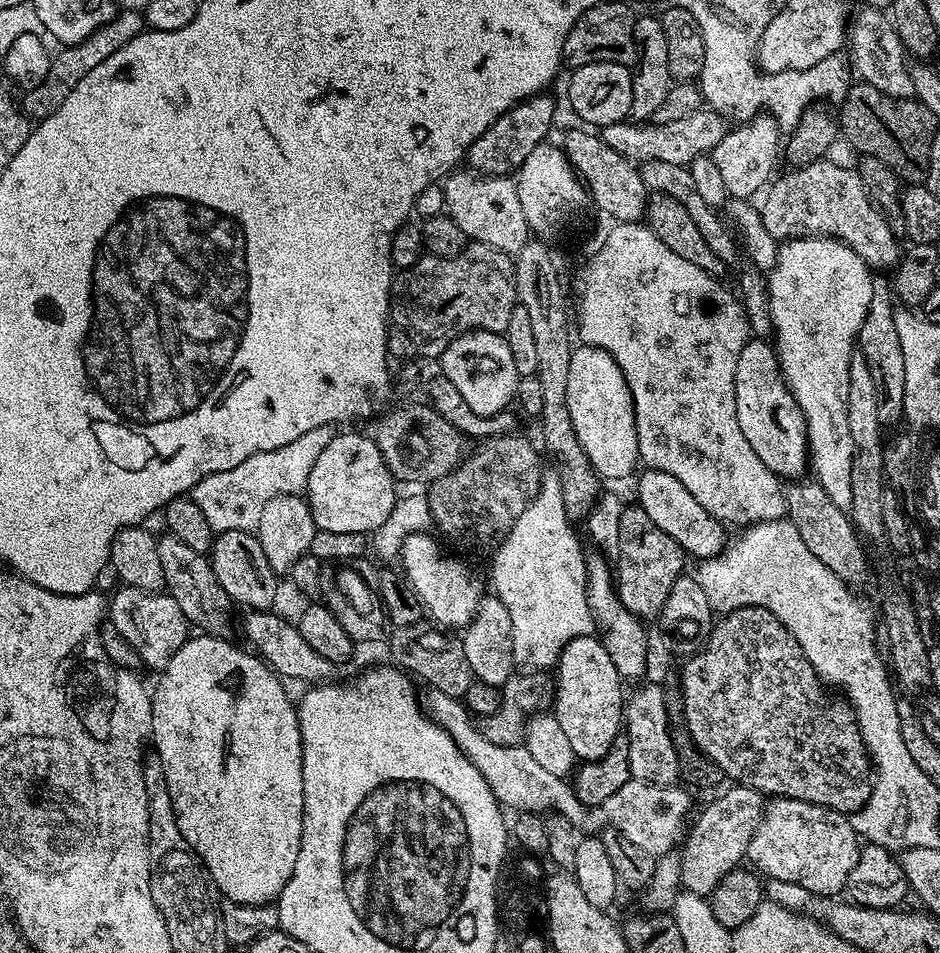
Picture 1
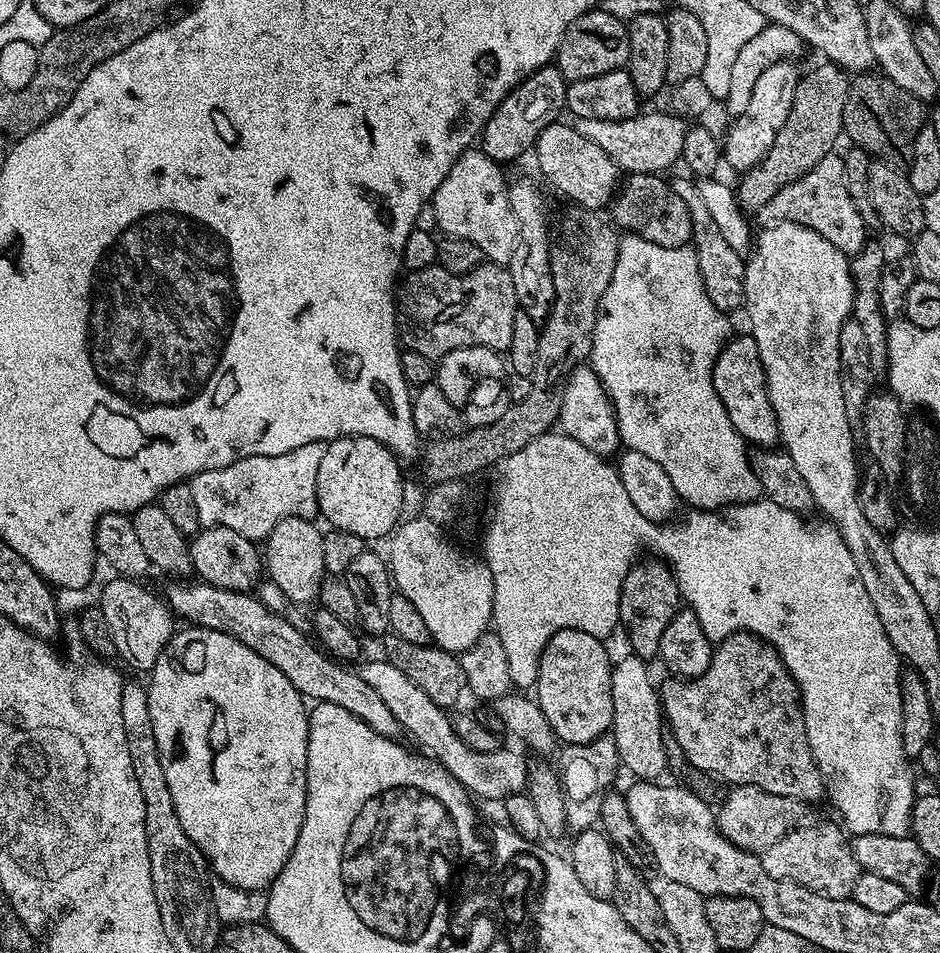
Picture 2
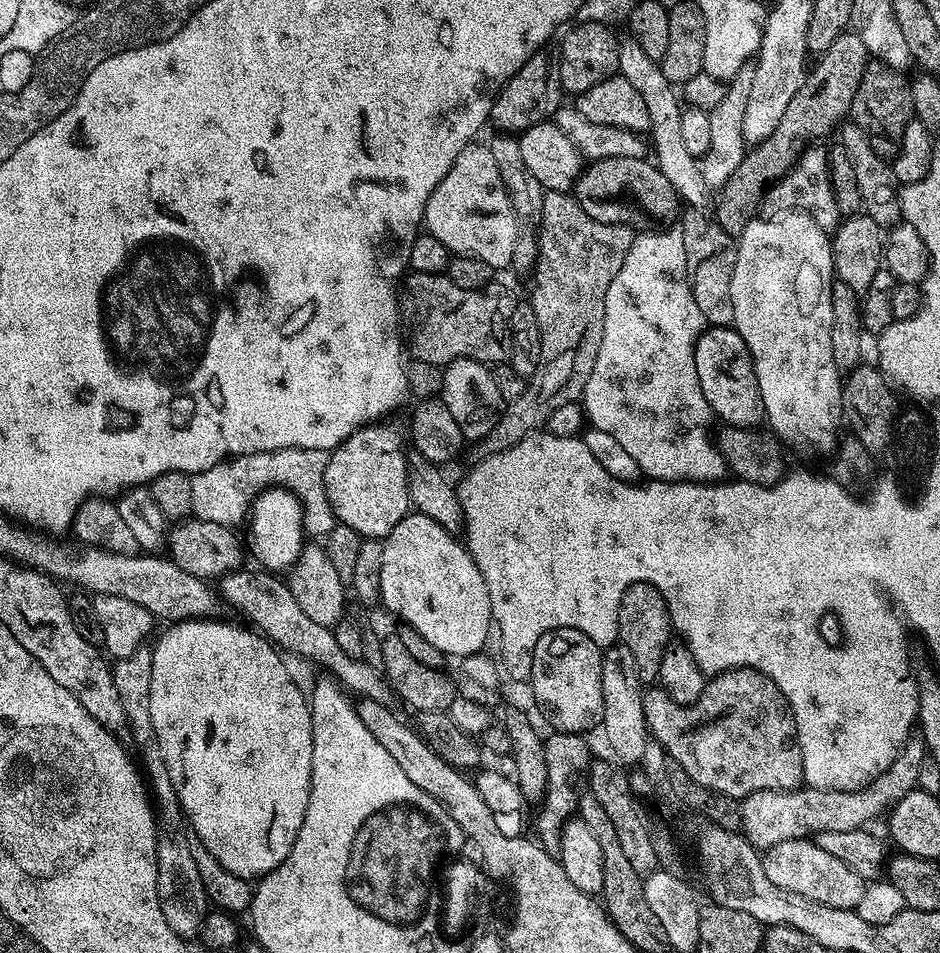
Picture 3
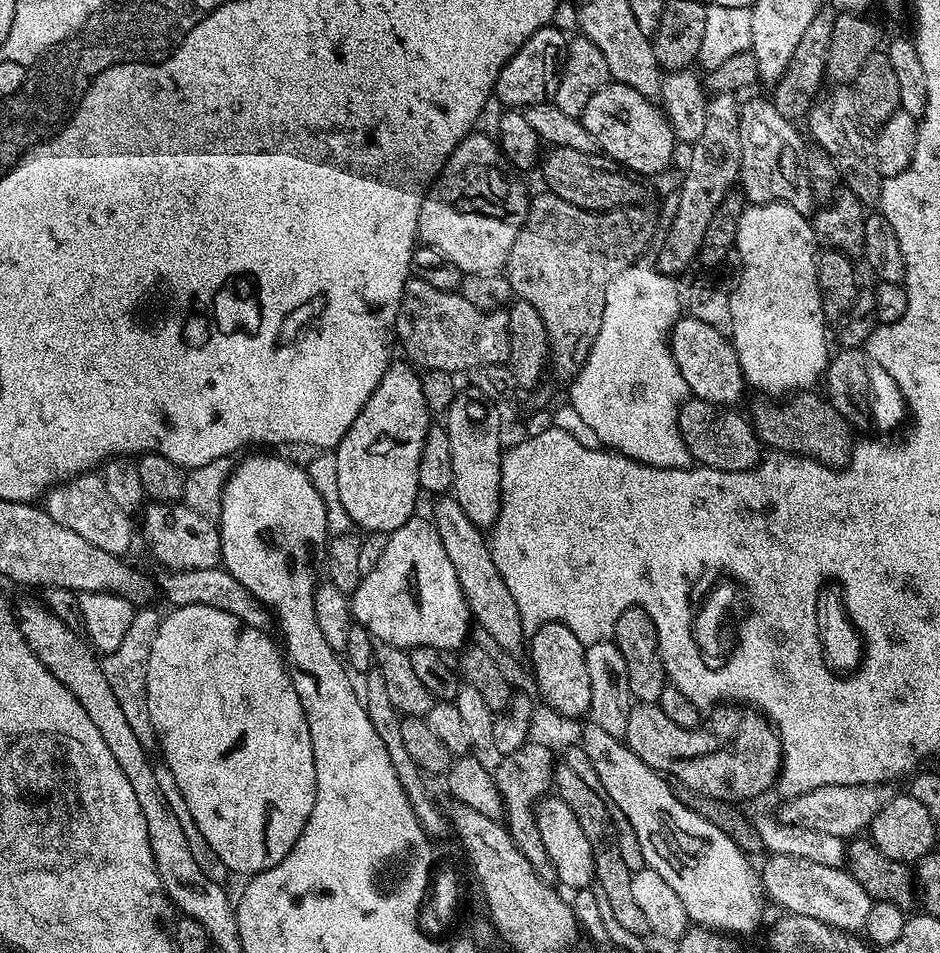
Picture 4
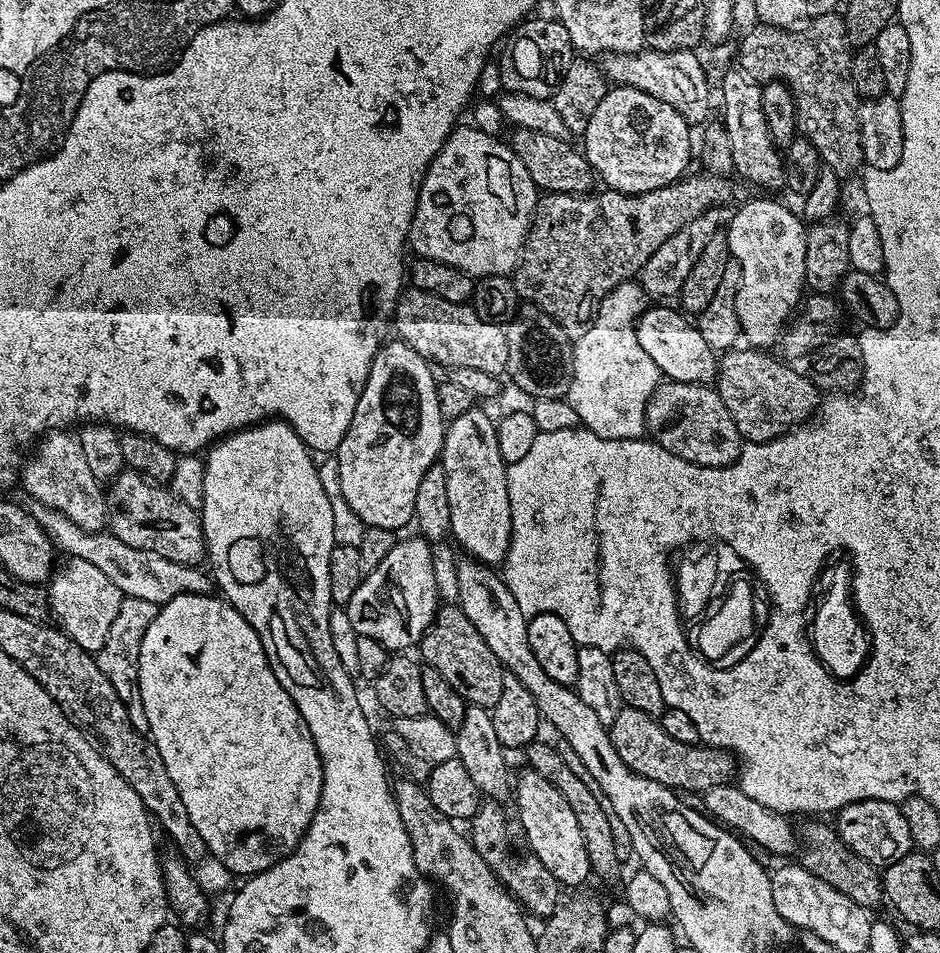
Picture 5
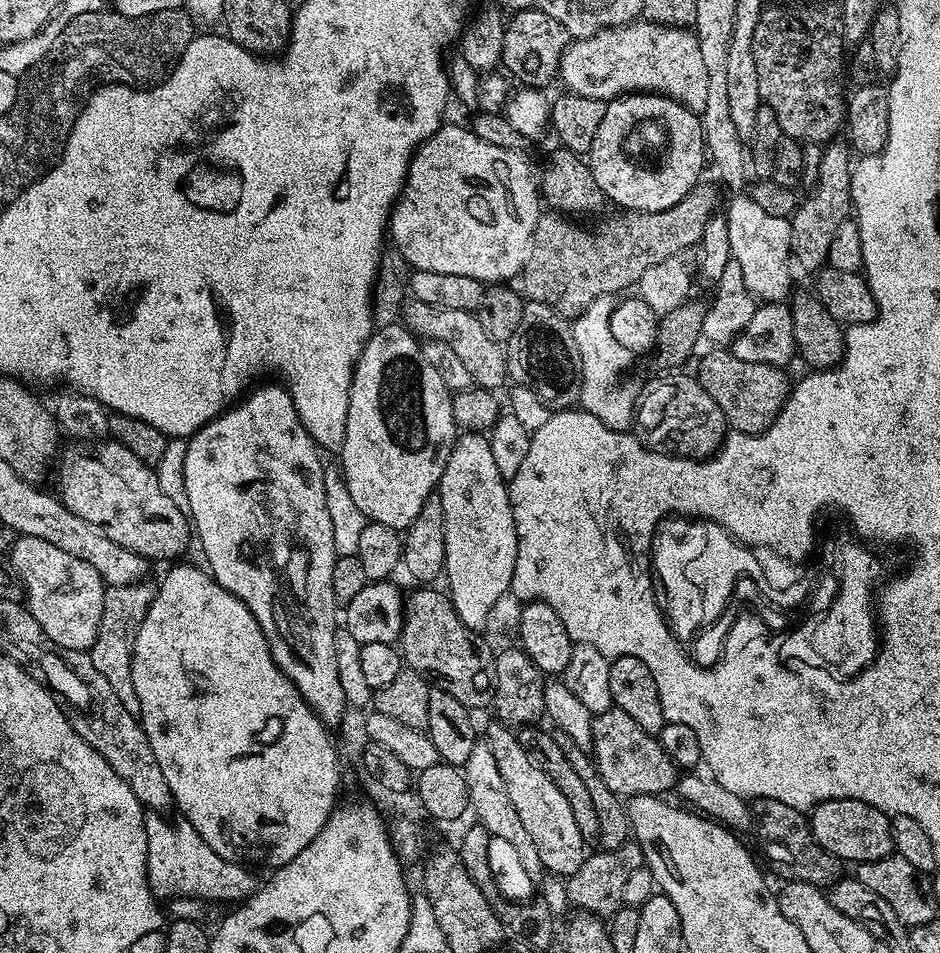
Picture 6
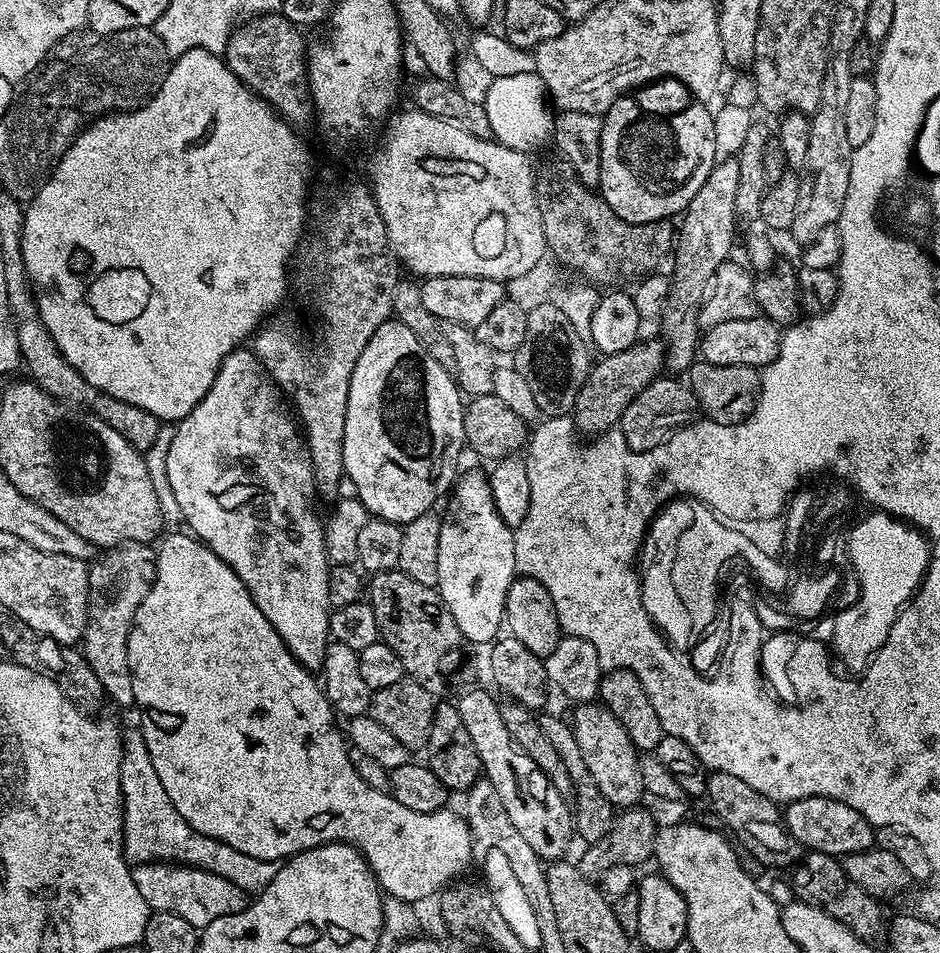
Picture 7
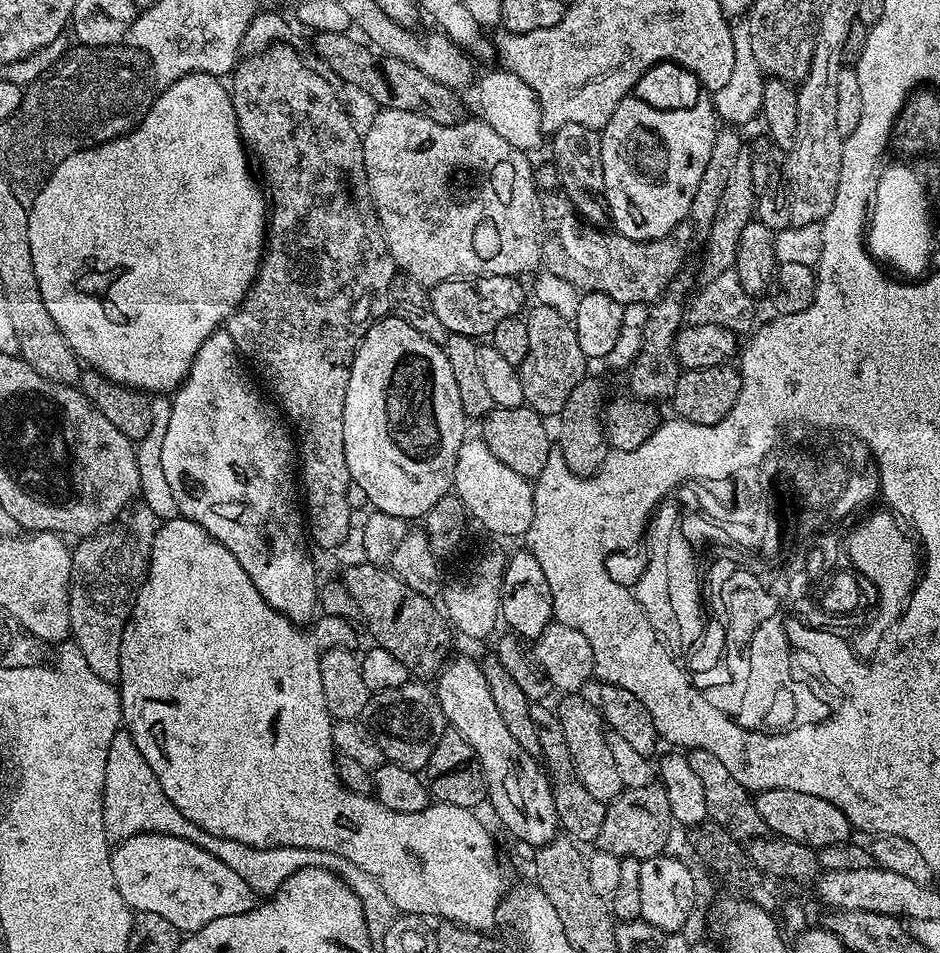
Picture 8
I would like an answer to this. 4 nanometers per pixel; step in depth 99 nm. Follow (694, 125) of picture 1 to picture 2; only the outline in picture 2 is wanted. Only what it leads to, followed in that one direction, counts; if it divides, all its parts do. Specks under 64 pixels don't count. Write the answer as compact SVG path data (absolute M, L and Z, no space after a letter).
M667 111L646 112L625 120L599 120L578 116L575 117L574 126L578 134L590 138L594 146L598 146L603 153L610 154L610 158L619 166L621 173L664 174L675 160L679 161L683 157L682 142L686 138L689 125L681 117Z

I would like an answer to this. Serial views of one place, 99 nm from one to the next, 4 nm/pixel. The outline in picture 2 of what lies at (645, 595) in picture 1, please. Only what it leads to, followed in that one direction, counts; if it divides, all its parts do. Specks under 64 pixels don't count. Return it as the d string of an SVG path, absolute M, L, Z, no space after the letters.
M656 558L641 559L628 569L624 584L620 587L619 627L628 635L628 644L633 653L646 662L651 661L660 651L662 634L670 626L670 618L682 607L682 597L672 570L667 564Z

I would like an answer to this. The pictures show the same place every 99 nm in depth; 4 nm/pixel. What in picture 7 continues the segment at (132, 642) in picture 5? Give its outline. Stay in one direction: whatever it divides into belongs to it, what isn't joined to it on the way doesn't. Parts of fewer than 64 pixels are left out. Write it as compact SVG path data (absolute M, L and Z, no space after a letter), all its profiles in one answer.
M121 544L107 549L88 570L88 621L84 627L82 651L90 670L94 670L98 678L103 695L109 696L114 703L121 704L124 708L131 709L136 702L128 661L128 635L134 614L138 614L138 606L142 606L142 598L146 598L156 580L156 554L157 549L152 544Z

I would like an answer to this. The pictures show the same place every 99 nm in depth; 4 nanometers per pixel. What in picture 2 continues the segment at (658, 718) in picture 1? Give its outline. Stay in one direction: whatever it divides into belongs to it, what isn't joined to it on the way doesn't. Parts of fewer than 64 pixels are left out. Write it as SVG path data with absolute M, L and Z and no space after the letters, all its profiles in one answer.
M627 654L615 661L612 670L612 697L614 718L610 735L620 755L621 765L633 772L633 777L644 782L656 782L665 775L668 763L666 750L662 750L662 730L666 726L662 719L662 705L657 685L652 685L649 665L641 656Z

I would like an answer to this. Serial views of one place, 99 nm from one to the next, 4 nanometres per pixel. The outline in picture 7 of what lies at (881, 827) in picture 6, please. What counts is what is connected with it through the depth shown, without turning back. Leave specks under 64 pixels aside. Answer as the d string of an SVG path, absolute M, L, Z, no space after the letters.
M811 796L791 800L783 809L782 819L790 834L808 852L821 852L827 856L843 858L855 852L867 852L876 844L876 828L854 806L825 796Z

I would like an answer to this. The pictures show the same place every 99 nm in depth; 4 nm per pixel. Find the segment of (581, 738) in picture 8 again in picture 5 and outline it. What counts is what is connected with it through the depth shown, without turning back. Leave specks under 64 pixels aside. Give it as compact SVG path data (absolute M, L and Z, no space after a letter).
M621 707L607 729L614 750L618 750L618 758L622 758L622 762L626 762L626 766L634 770L634 774L642 774L642 778L650 778L667 788L703 794L707 788L729 783L733 779L734 760L729 753L721 748L678 742L670 738L666 730L662 730L657 717L642 714L642 710Z

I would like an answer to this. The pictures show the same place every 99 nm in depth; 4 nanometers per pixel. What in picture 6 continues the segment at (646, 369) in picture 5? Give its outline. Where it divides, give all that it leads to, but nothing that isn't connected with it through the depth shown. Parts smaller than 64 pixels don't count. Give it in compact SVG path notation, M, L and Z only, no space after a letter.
M599 296L590 302L590 306L584 309L579 316L571 321L574 342L578 346L578 358L582 358L582 386L580 387L579 407L583 411L594 414L598 422L605 424L615 432L627 432L634 424L634 396L620 385L620 375L631 366L634 360L633 353L626 350L626 346L618 346L614 334L610 334L610 314L616 309L617 301L612 296Z

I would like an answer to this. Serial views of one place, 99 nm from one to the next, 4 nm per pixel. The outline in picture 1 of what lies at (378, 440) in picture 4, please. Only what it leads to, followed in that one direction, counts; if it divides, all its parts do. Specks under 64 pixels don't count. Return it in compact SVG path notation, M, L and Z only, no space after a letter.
M341 431L332 439L330 446L326 446L322 454L318 454L314 462L314 470L310 470L306 499L317 529L334 530L338 534L354 534L355 532L372 534L382 526L382 522L386 522L386 518L390 518L398 499L396 488L398 489L397 481L393 480L371 435L364 433L363 436L360 432Z

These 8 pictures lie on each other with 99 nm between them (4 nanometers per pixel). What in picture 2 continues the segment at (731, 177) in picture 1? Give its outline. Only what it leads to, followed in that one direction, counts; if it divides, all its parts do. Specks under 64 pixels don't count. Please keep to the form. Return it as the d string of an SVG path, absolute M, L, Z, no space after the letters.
M779 60L774 66L762 70L758 82L754 82L754 90L746 102L746 110L731 121L732 129L728 137L722 140L722 160L725 165L743 174L752 169L762 158L766 158L766 150L774 146L774 138L778 138L778 130L786 122L790 114L790 102L794 102L794 90L798 86L802 72L796 69L797 65L791 60Z

